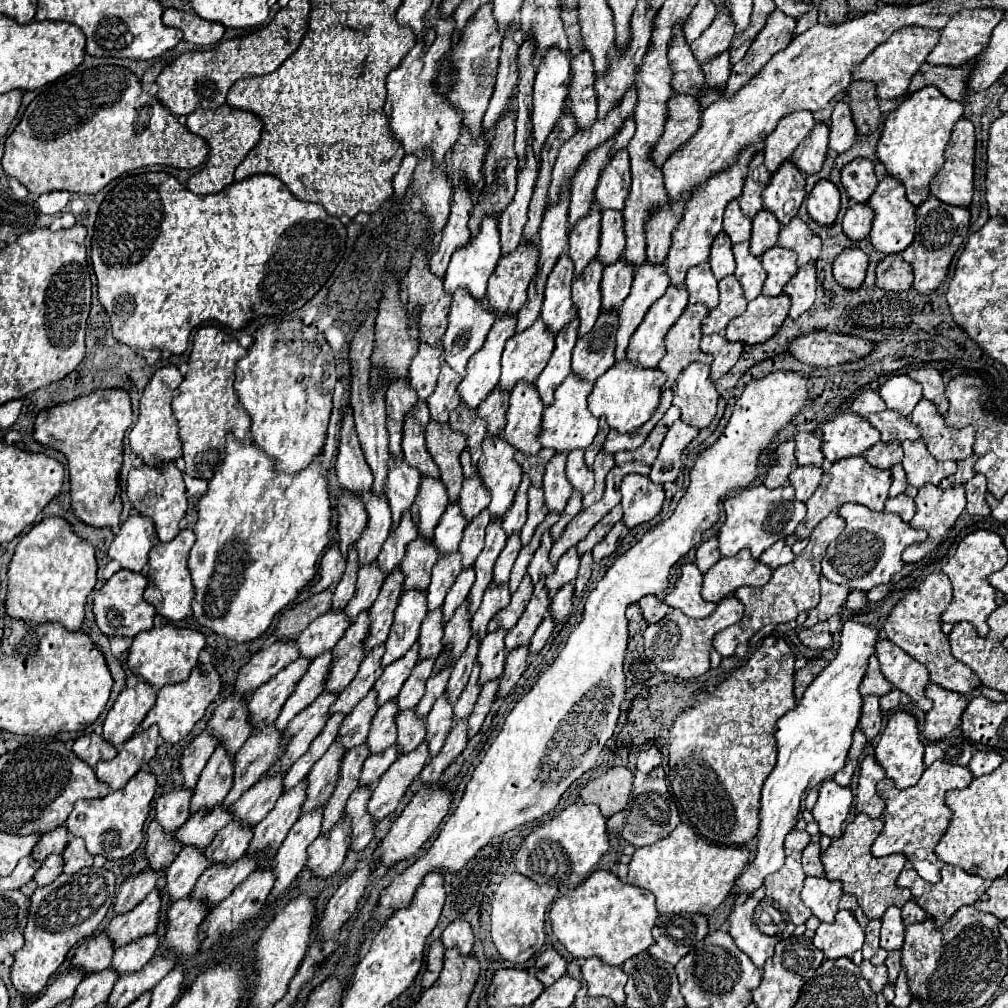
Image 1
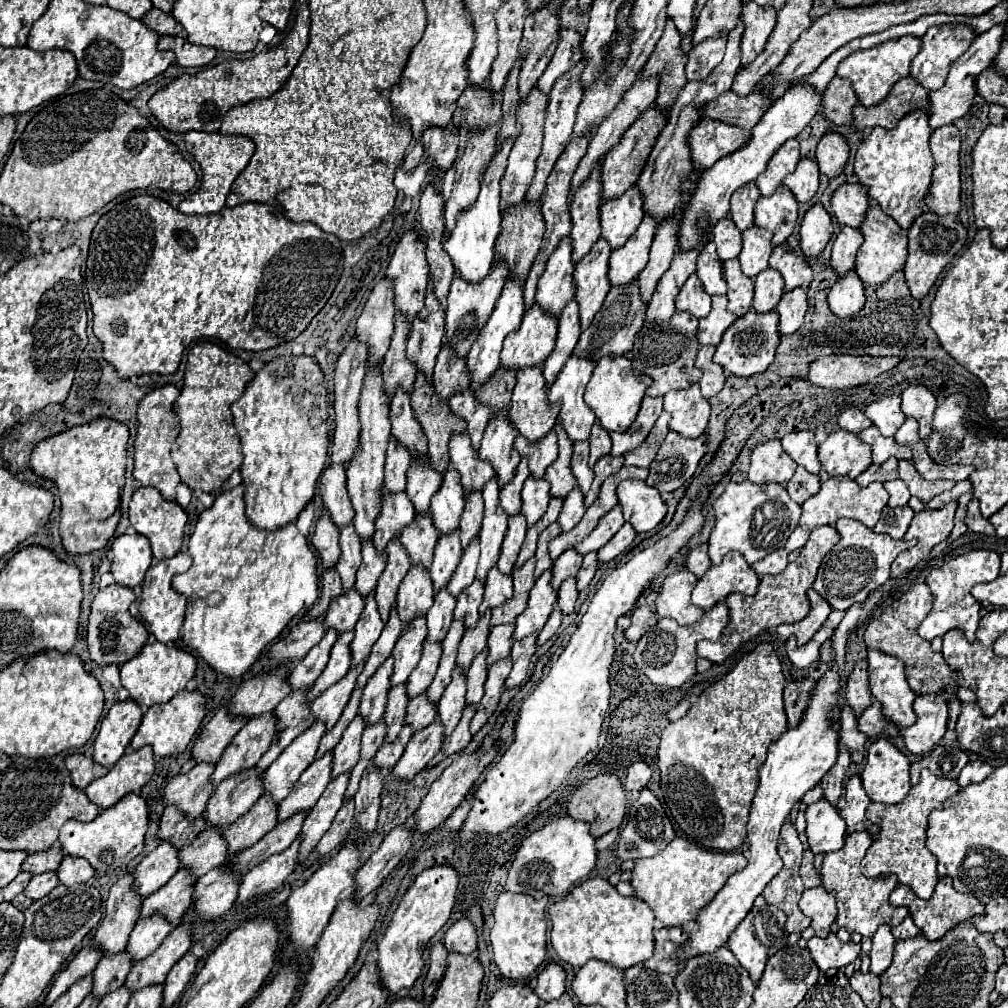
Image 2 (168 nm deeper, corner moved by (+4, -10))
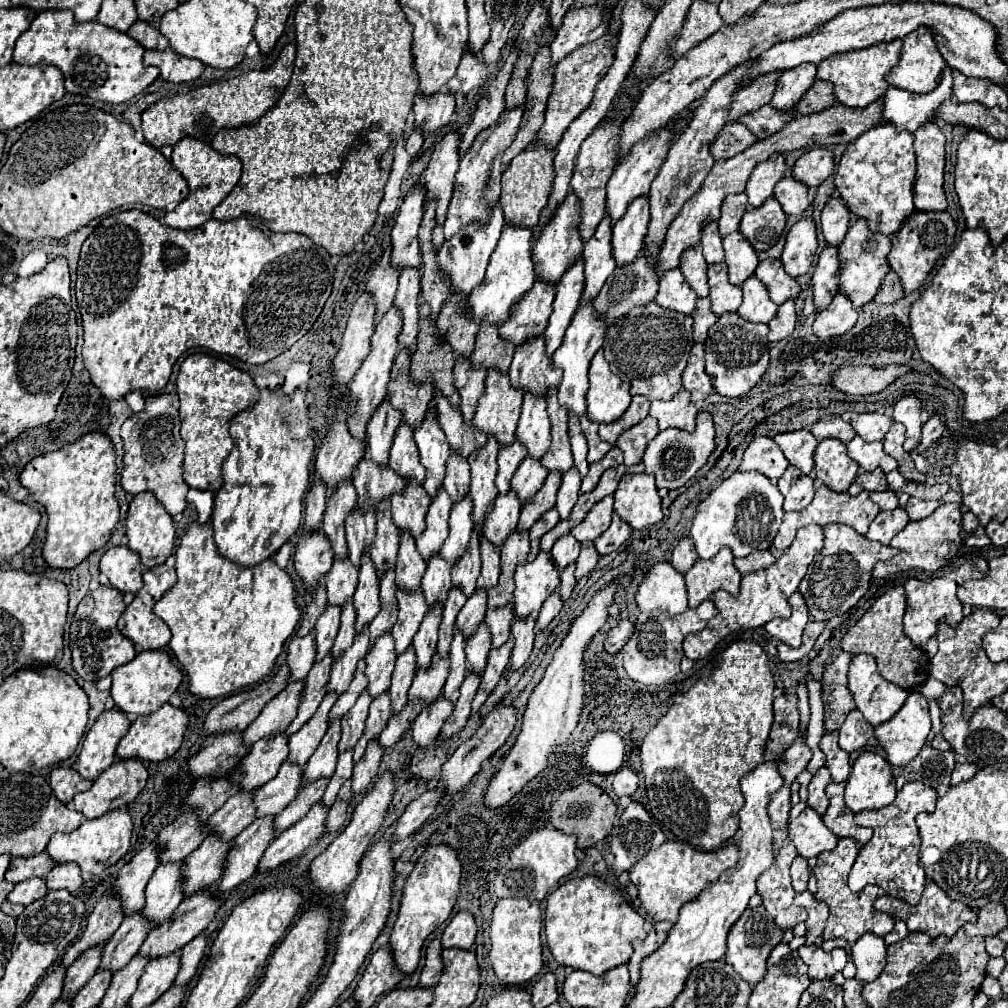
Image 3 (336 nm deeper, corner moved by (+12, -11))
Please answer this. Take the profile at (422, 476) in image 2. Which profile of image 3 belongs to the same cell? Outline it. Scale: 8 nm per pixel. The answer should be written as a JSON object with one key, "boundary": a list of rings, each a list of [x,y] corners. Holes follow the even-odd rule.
{"boundary":[[[400,422],[396,434],[394,434],[394,444],[390,450],[390,468],[396,470],[402,478],[410,480],[416,478],[420,484],[424,482],[426,470],[420,464],[420,454],[418,446],[412,436],[412,428],[406,422]]]}

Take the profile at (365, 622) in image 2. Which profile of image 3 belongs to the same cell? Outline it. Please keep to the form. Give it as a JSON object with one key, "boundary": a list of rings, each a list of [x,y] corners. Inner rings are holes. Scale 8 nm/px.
{"boundary":[[[362,554],[360,562],[360,574],[358,574],[358,586],[354,592],[354,606],[356,606],[356,632],[364,628],[364,624],[372,622],[378,614],[380,600],[378,600],[378,576],[374,562],[370,560],[370,554]]]}

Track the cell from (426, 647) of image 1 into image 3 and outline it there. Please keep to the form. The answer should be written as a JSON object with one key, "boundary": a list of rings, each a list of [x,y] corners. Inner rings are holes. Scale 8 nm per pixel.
{"boundary":[[[432,554],[426,562],[426,572],[422,576],[422,592],[426,596],[428,606],[434,602],[444,604],[450,590],[450,562],[440,554]]]}

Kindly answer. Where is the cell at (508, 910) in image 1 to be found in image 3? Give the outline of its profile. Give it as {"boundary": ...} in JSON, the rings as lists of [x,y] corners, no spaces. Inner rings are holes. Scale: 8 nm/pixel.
{"boundary":[[[502,898],[498,900],[490,926],[490,960],[496,976],[512,986],[522,986],[530,982],[544,966],[542,962],[542,912],[538,902],[528,902],[526,898]]]}

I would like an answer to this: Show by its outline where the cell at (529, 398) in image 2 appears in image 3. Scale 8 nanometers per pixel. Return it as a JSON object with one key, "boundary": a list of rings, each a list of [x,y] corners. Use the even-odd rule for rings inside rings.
{"boundary":[[[544,334],[536,336],[534,340],[528,338],[524,344],[516,346],[508,374],[516,388],[534,392],[538,396],[544,396],[548,388],[558,386],[562,378],[562,370],[558,370],[552,364],[552,358],[546,356]]]}

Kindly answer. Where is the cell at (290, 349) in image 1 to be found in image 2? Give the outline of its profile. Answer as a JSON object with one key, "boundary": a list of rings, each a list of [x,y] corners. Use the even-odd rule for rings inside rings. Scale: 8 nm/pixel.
{"boundary":[[[308,355],[294,357],[292,367],[294,369],[278,369],[274,363],[264,363],[264,367],[256,371],[252,381],[246,385],[242,397],[230,405],[244,453],[240,473],[246,483],[246,515],[250,515],[256,527],[270,531],[298,517],[304,505],[314,497],[316,483],[328,459],[328,403],[322,369]]]}

